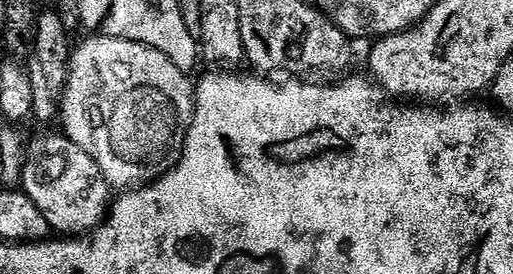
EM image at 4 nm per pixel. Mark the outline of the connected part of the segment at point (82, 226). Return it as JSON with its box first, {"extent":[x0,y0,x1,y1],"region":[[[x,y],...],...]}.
{"extent":[20,132,111,238],"region":[[[45,132],[24,145],[20,187],[29,195],[31,202],[39,206],[54,233],[76,238],[92,232],[106,219],[111,202],[110,189],[103,183],[95,158],[91,158],[87,150],[75,146],[68,136],[57,132]]]}

